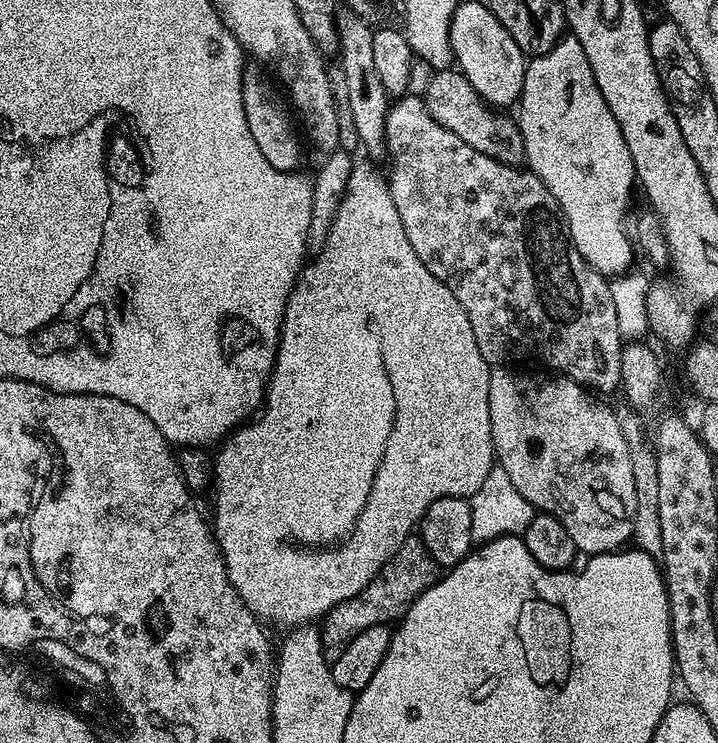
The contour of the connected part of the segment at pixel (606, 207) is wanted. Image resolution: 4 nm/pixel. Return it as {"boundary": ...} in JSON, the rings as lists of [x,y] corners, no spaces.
{"boundary":[[[561,35],[556,45],[546,50],[546,54],[533,56],[527,61],[519,108],[518,123],[524,139],[527,167],[559,202],[568,239],[578,254],[582,254],[584,261],[601,276],[615,278],[625,275],[633,267],[634,243],[630,235],[628,203],[632,200],[632,184],[634,188],[637,183],[636,171],[626,138],[622,138],[622,130],[618,130],[618,122],[614,122],[614,114],[610,114],[610,106],[606,106],[602,90],[598,90],[586,50],[582,50],[582,42],[578,42],[576,36]]]}

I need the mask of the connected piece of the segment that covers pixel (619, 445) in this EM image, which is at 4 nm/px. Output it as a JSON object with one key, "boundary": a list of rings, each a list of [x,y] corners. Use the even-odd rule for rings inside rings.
{"boundary":[[[496,366],[492,368],[490,374],[490,426],[492,427],[492,446],[494,449],[495,459],[498,461],[499,467],[506,470],[506,474],[510,474],[510,482],[514,482],[514,487],[517,488],[518,494],[522,494],[522,498],[526,498],[526,502],[530,502],[532,507],[541,511],[549,512],[554,518],[558,518],[558,522],[562,522],[562,526],[566,526],[566,531],[570,533],[570,538],[574,538],[574,546],[581,552],[588,552],[589,557],[599,556],[602,552],[614,552],[625,547],[624,544],[633,539],[632,527],[636,524],[636,478],[638,475],[637,465],[632,459],[632,451],[628,449],[626,438],[622,434],[622,426],[620,425],[620,417],[615,411],[611,412],[606,405],[603,404],[603,399],[597,398],[589,389],[582,384],[577,384],[576,381],[568,379],[563,374],[551,374],[552,376],[535,376],[532,372],[515,372],[512,366]]]}

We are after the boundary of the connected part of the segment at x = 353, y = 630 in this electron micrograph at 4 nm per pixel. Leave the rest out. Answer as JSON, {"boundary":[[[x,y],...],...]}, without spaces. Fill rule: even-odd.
{"boundary":[[[419,535],[407,536],[398,550],[378,570],[378,574],[358,594],[341,604],[335,604],[323,617],[320,629],[320,644],[324,648],[324,659],[331,662],[342,654],[342,650],[362,630],[379,624],[391,625],[399,621],[410,610],[410,606],[430,586],[434,586],[442,569],[434,562],[430,550],[420,541]]]}

